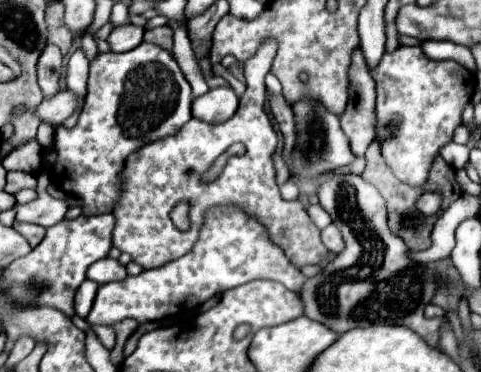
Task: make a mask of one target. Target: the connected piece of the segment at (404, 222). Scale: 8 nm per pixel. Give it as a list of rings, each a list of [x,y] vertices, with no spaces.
[[[376,140],[366,150],[364,178],[370,180],[386,196],[386,202],[388,202],[388,208],[390,208],[390,230],[396,232],[406,242],[406,246],[410,250],[430,248],[430,244],[432,244],[430,234],[432,234],[432,226],[434,226],[436,218],[424,218],[422,214],[418,214],[414,210],[414,202],[422,192],[416,192],[408,184],[400,184],[400,180],[396,180],[396,176],[392,176],[392,170],[388,166],[384,166],[384,158],[382,158],[382,152],[380,152],[380,142],[376,142]]]

